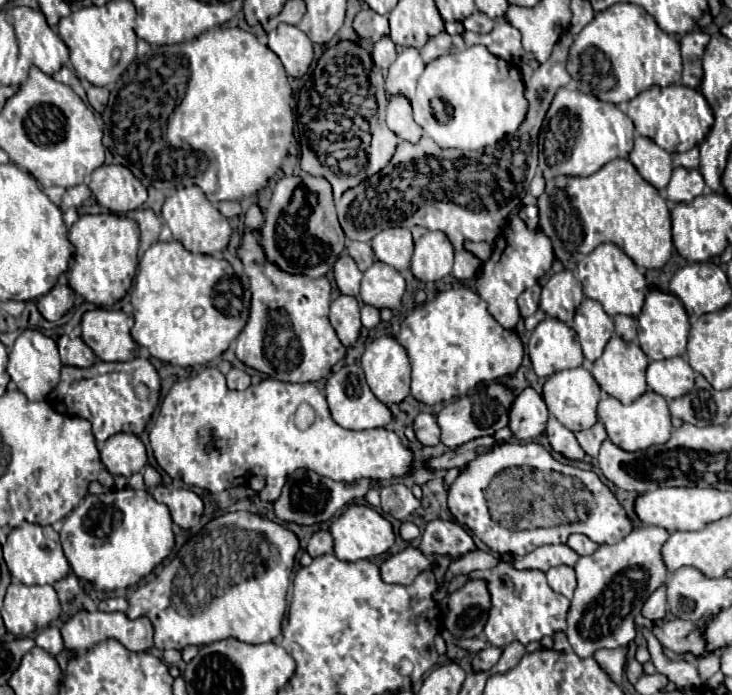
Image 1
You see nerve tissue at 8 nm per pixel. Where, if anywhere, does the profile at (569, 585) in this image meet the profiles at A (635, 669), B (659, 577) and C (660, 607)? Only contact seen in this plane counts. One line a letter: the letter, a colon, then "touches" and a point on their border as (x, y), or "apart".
A: apart
B: touches (576, 582)
C: apart

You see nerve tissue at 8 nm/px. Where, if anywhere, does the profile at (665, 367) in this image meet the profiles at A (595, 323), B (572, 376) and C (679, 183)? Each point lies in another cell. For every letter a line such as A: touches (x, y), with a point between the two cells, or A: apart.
A: apart
B: apart
C: apart

